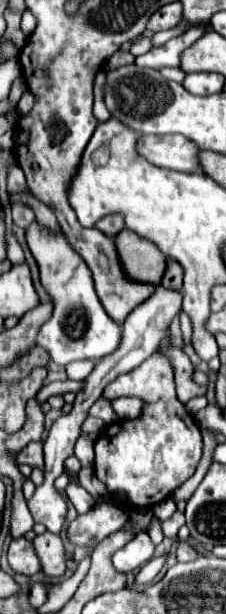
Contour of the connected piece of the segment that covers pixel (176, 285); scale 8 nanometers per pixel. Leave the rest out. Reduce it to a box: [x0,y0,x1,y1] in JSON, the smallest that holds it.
[162,259,184,291]

